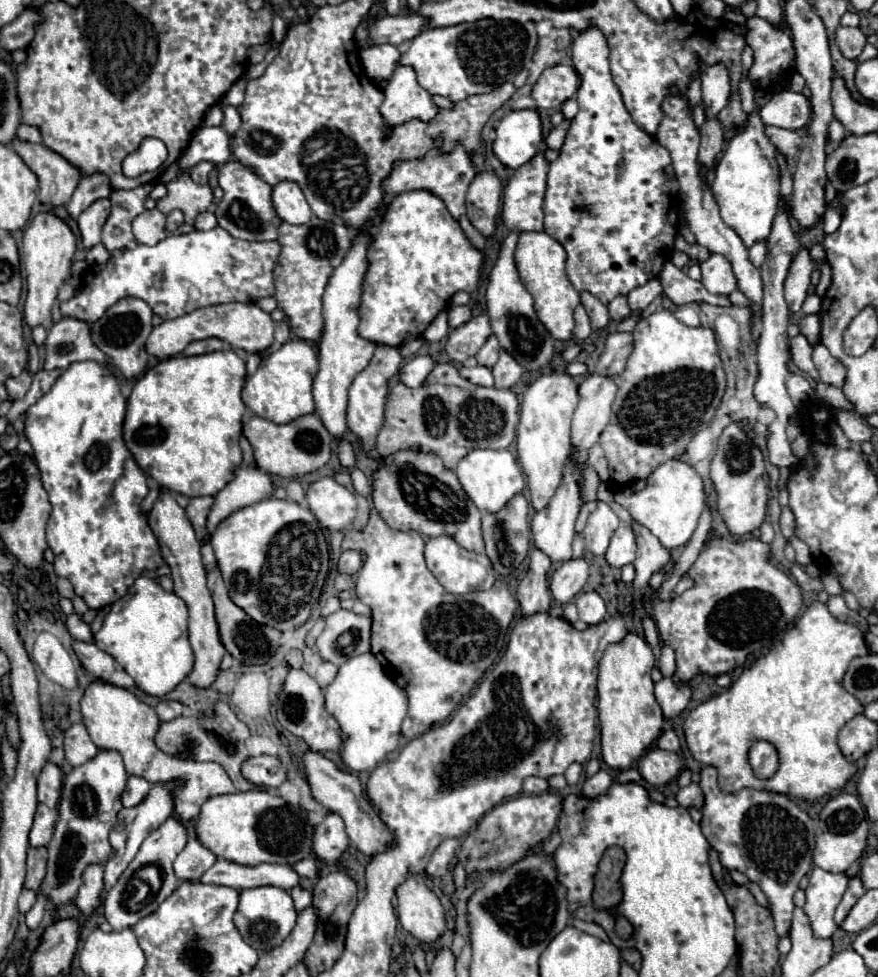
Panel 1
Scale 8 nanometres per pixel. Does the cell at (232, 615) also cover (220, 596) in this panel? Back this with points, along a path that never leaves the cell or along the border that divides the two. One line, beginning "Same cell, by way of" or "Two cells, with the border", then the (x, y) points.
Same cell, by way of (224, 606)

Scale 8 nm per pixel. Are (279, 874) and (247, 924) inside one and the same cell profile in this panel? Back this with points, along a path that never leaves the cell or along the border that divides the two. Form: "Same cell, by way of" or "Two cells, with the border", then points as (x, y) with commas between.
Two cells, with the border (240, 892), (245, 889), (267, 885), (280, 887), (290, 892)

